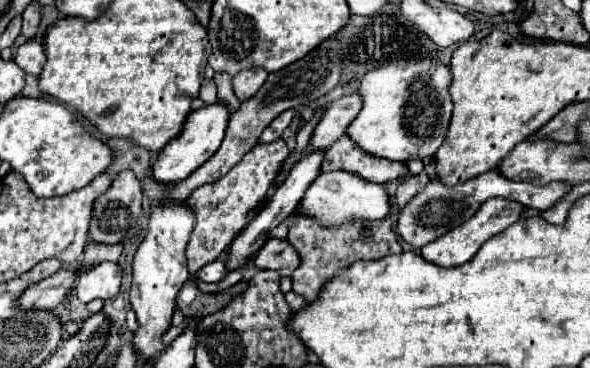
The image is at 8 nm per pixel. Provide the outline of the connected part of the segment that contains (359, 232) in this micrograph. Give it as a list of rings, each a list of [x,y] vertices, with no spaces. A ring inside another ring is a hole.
[[[418,173],[418,175],[410,175],[408,179],[402,179],[396,187],[394,199],[396,205],[390,207],[390,213],[380,219],[380,221],[366,221],[366,219],[350,219],[346,225],[338,225],[338,227],[324,227],[318,223],[316,217],[300,217],[296,213],[288,215],[290,221],[290,231],[288,231],[288,243],[294,245],[294,249],[298,249],[300,255],[300,265],[298,269],[292,273],[292,291],[302,295],[306,301],[314,301],[318,297],[318,289],[330,279],[334,277],[340,269],[348,267],[350,263],[358,261],[358,259],[382,259],[386,255],[396,255],[402,253],[402,243],[394,231],[396,219],[402,211],[402,207],[408,205],[408,201],[426,185],[430,183],[426,173]]]

